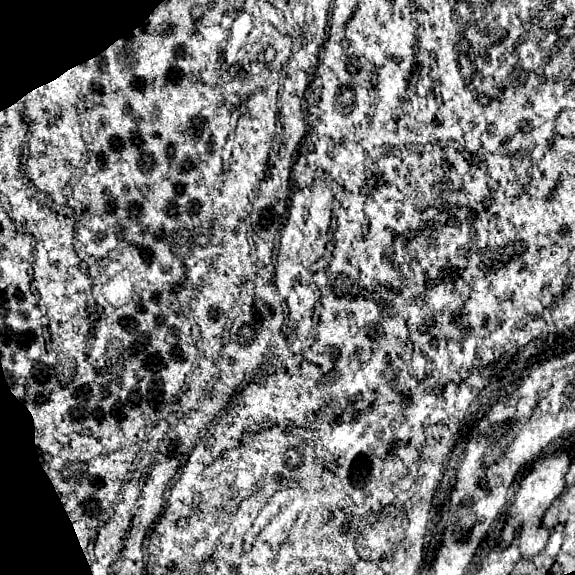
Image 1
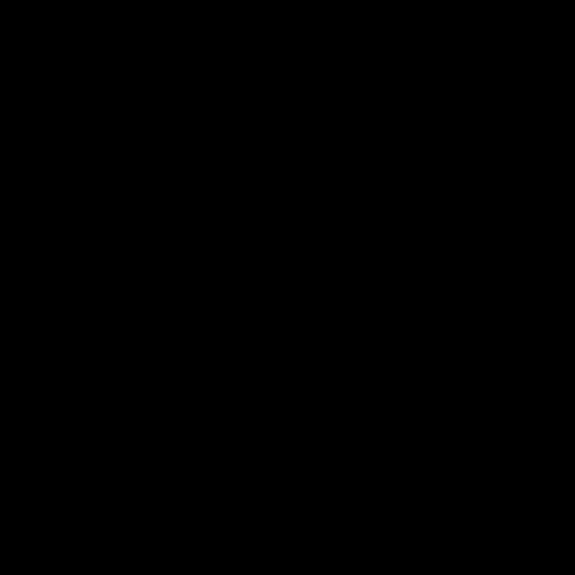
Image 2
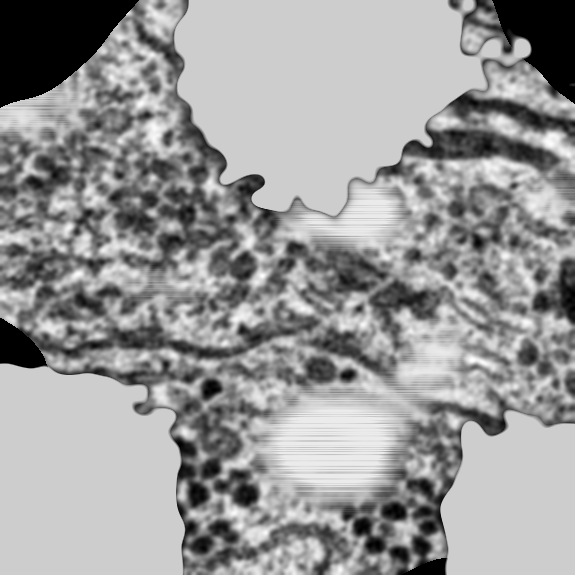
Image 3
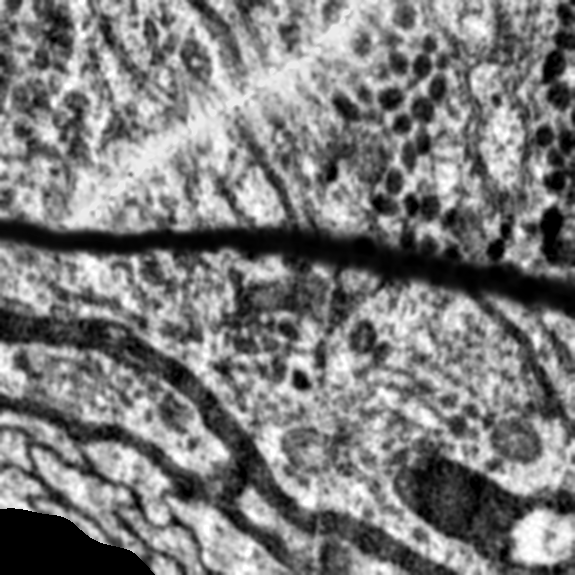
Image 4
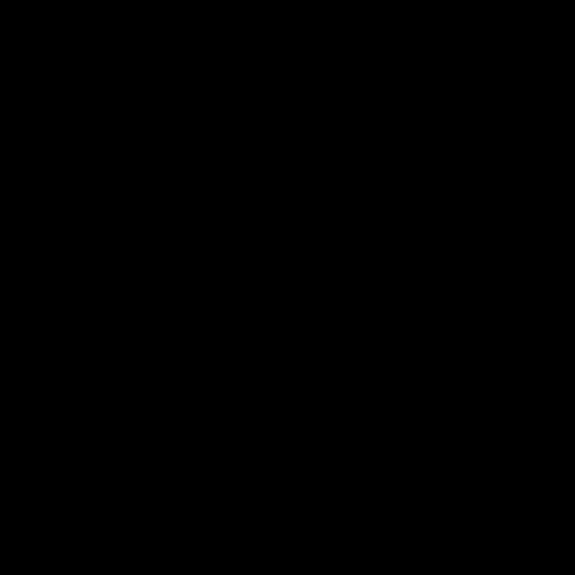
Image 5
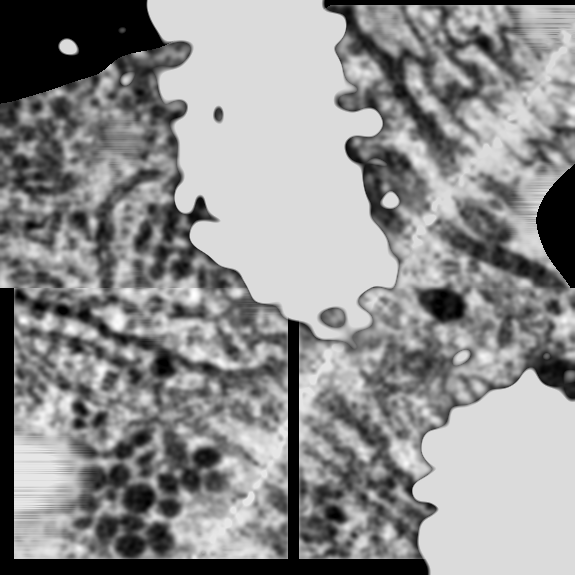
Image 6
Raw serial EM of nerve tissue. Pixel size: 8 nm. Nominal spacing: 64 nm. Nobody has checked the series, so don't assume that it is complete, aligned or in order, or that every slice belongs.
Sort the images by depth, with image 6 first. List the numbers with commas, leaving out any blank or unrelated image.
6, 1, 4, 3

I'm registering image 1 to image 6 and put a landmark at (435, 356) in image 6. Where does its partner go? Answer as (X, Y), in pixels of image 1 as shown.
(307, 476)

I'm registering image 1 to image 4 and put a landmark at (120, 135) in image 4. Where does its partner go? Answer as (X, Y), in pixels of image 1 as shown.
(439, 145)

